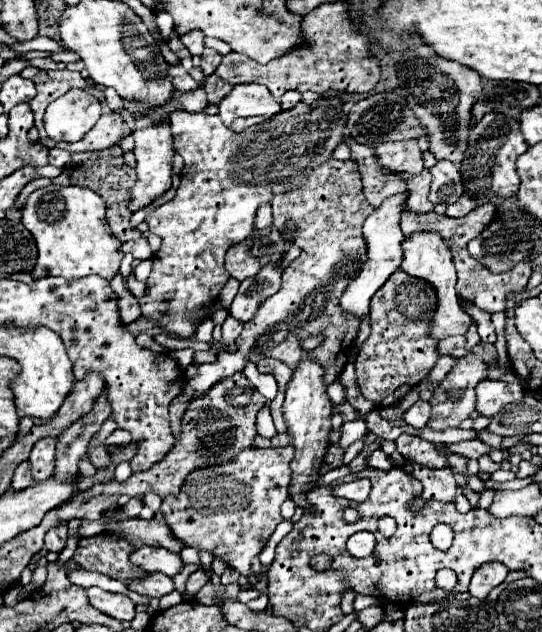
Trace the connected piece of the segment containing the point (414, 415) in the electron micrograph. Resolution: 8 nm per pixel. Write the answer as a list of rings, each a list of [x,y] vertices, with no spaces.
[[[418,400],[418,402],[406,412],[404,420],[406,420],[408,424],[412,424],[414,428],[424,428],[424,426],[428,424],[428,420],[430,420],[430,404]]]

